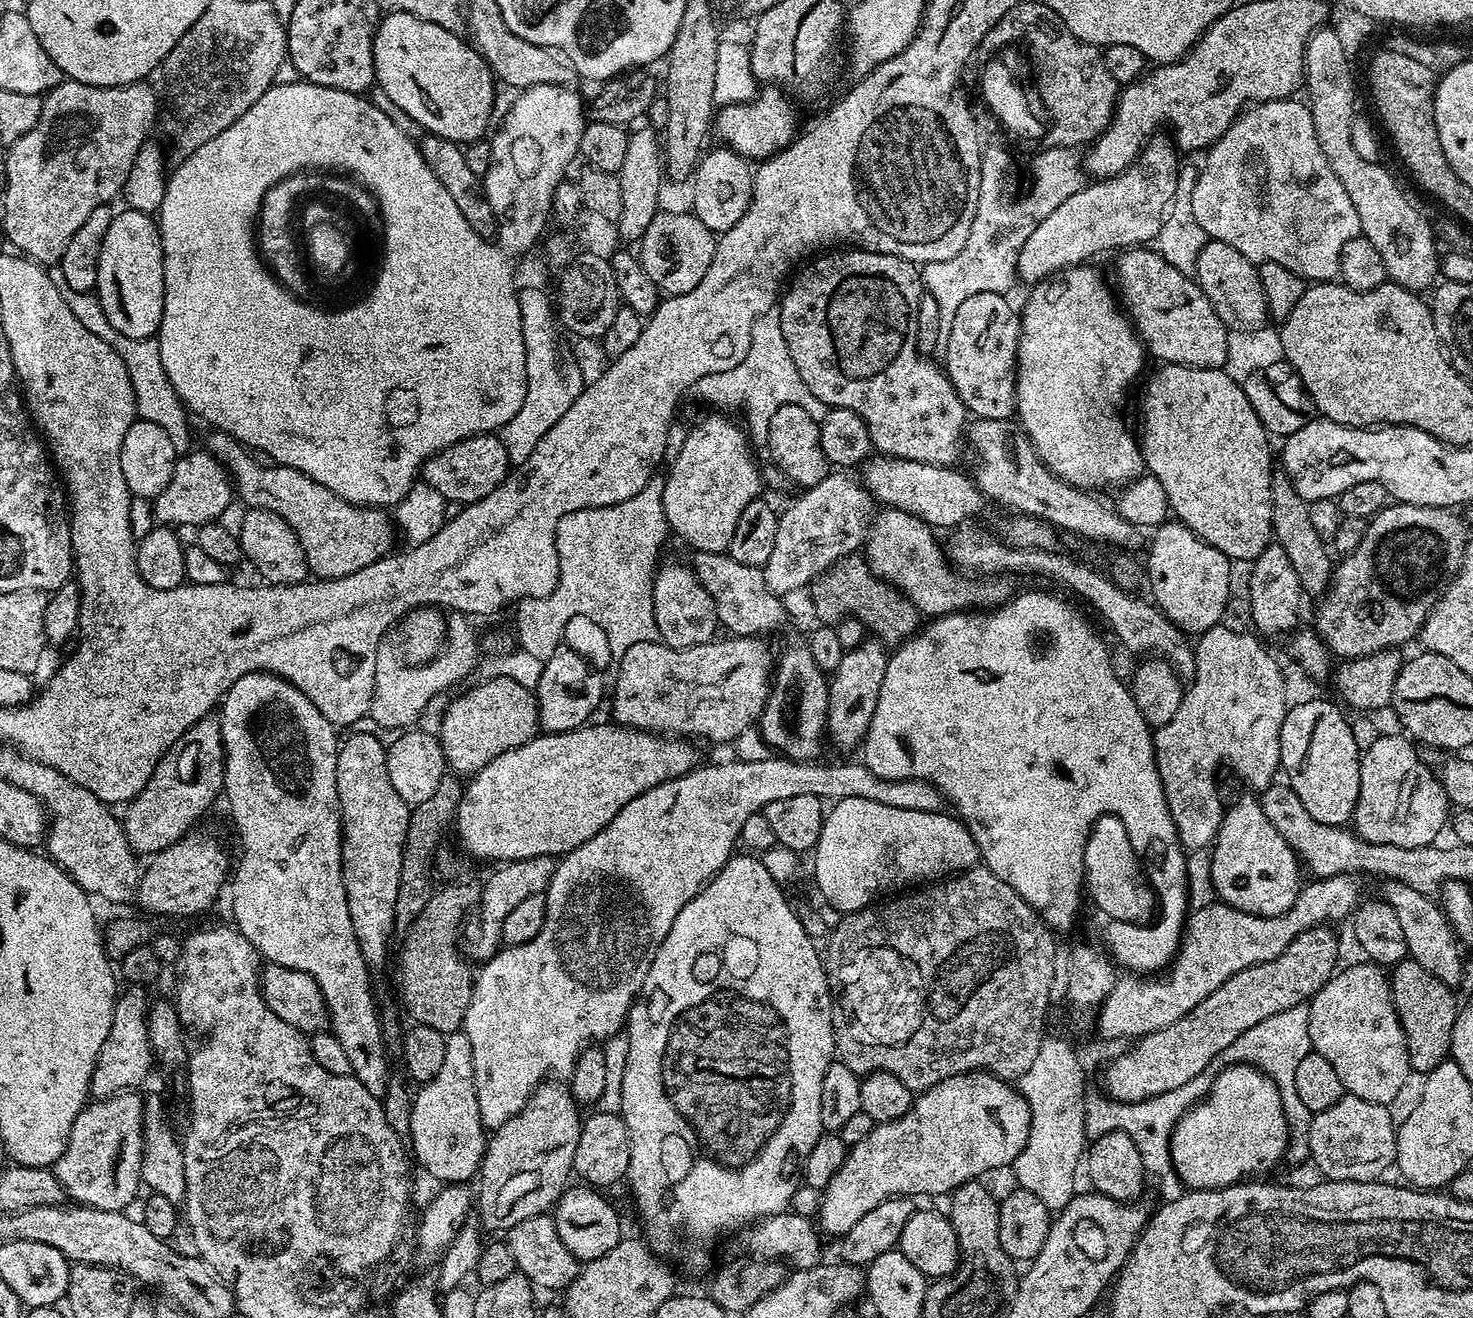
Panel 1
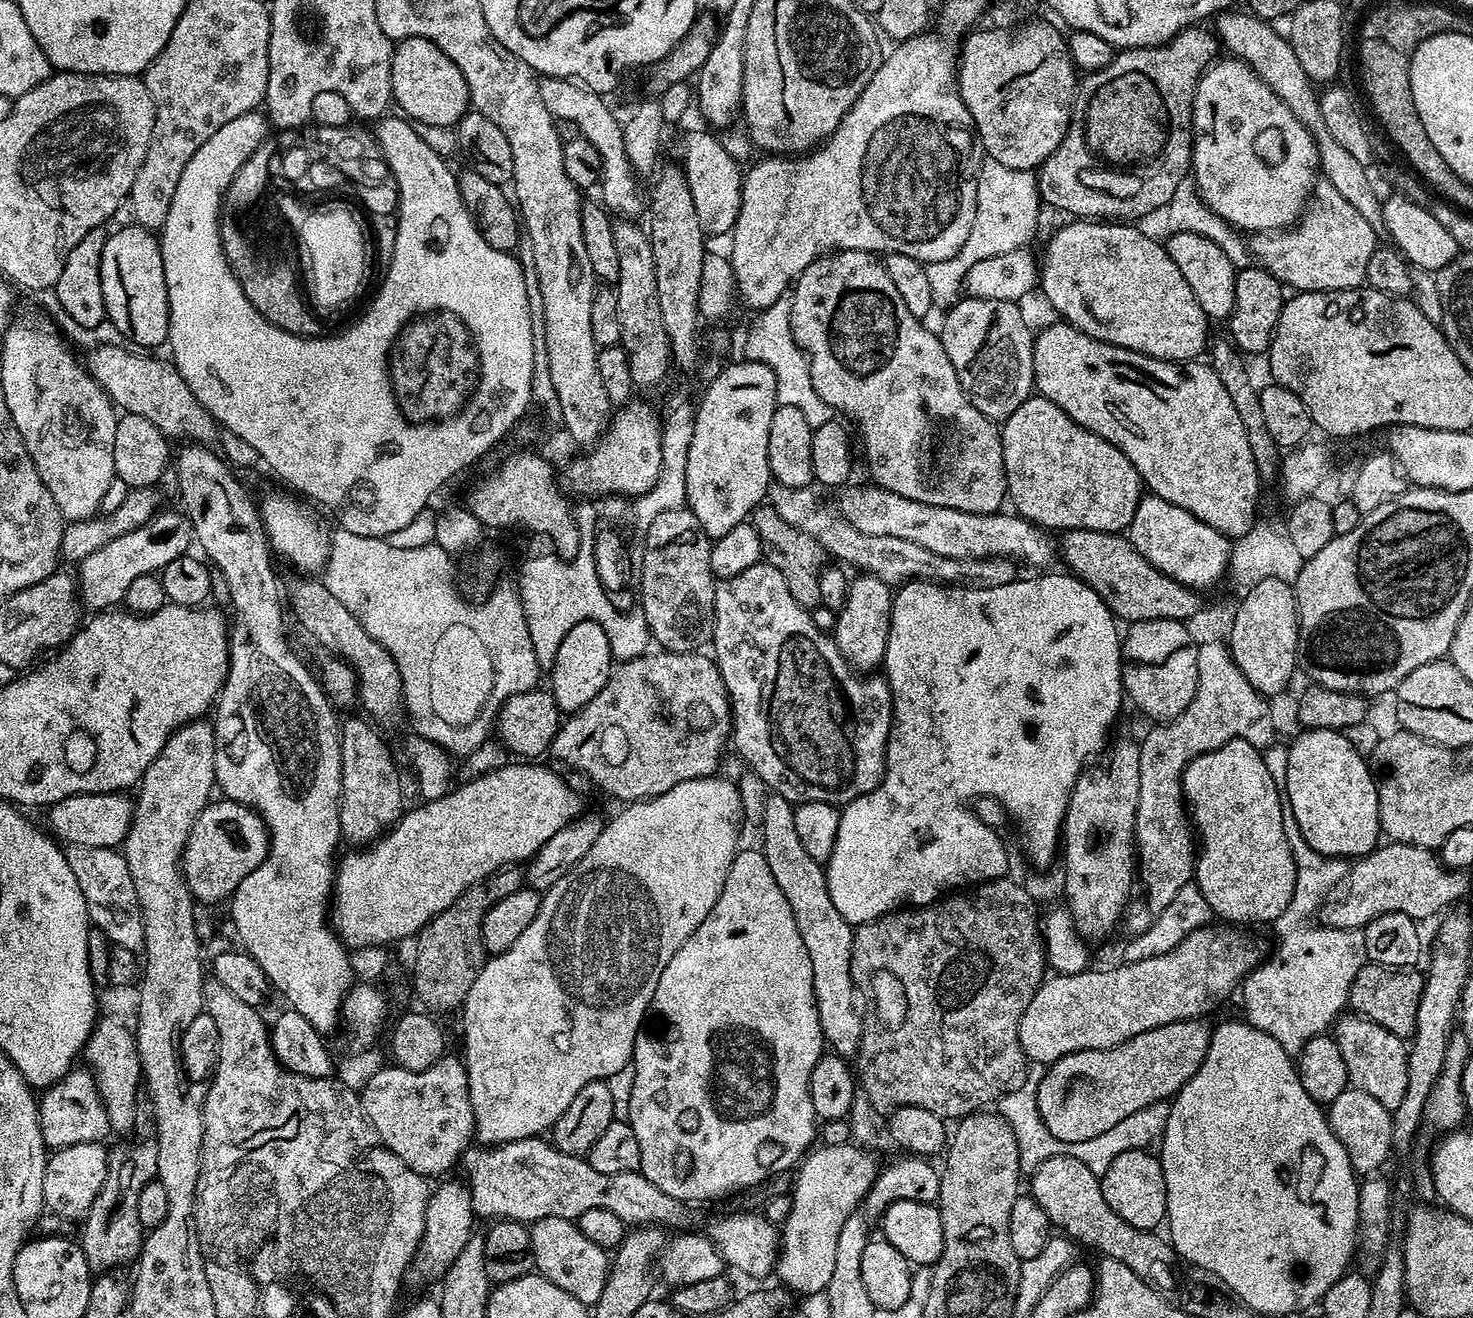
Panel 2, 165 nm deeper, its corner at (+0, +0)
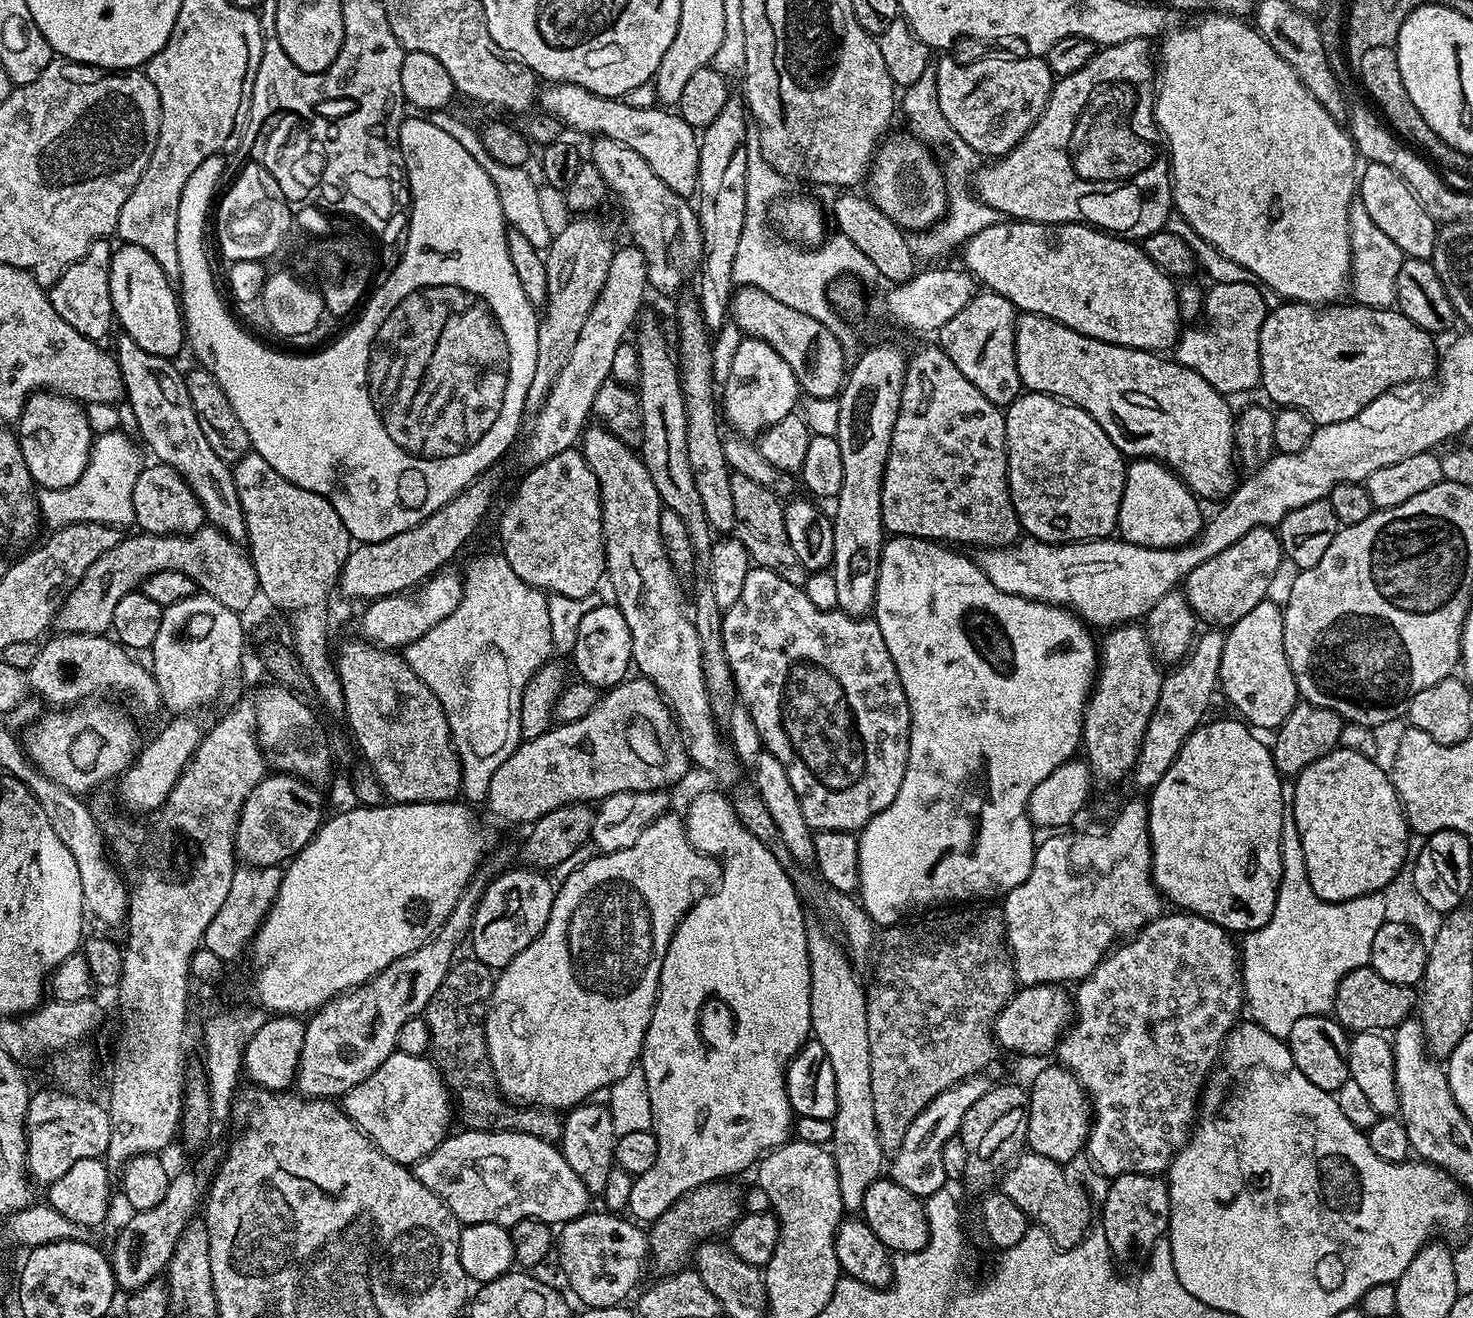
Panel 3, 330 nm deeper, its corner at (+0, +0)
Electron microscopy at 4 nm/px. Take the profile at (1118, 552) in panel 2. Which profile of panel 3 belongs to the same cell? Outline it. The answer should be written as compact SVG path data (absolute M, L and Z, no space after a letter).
M1255 528L1250 530L1250 534L1238 538L1234 546L1226 546L1222 554L1210 558L1210 562L1202 562L1202 566L1190 570L1182 591L1197 617L1208 623L1205 625L1230 626L1254 610L1258 602L1269 599L1272 579L1281 559L1279 535L1272 528Z

